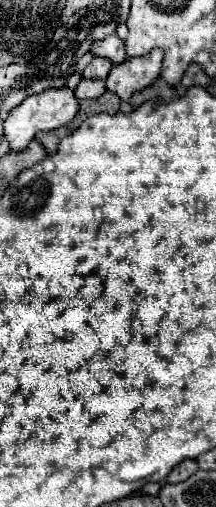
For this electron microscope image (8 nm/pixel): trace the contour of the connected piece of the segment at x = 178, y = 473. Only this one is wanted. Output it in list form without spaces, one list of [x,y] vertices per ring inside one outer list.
[[[184,459],[178,467],[174,467],[174,471],[168,475],[168,483],[180,483],[186,481],[190,475],[194,475],[198,471],[198,463],[194,459]]]

